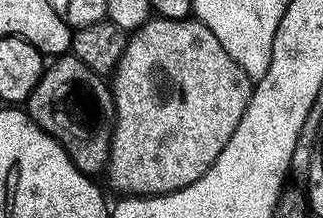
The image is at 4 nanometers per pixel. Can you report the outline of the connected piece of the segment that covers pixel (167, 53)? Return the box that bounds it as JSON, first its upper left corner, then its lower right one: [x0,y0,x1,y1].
[107,16,254,198]

